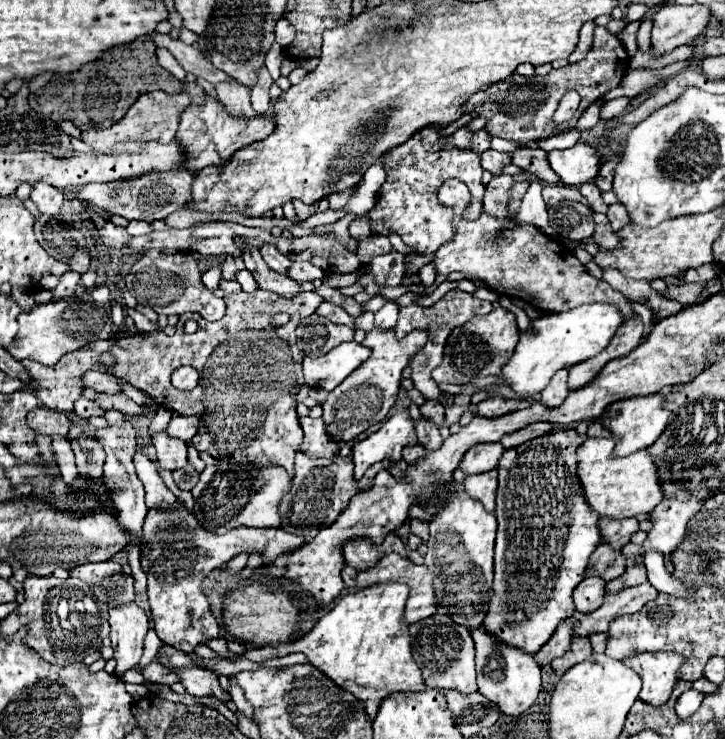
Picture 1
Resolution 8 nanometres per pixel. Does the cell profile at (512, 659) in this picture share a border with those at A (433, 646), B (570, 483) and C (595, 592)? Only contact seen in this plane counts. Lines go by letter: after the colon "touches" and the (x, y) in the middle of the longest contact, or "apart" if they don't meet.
A: touches (474, 660)
B: touches (505, 642)
C: apart

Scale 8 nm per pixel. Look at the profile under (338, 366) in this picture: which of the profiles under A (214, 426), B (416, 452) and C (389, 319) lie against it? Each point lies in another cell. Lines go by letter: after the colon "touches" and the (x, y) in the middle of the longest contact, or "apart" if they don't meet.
A: touches (302, 371)
B: apart
C: apart

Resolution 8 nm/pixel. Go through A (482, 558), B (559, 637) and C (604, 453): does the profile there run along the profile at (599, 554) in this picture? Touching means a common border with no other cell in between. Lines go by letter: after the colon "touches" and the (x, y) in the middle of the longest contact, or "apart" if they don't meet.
A: apart
B: apart
C: apart

